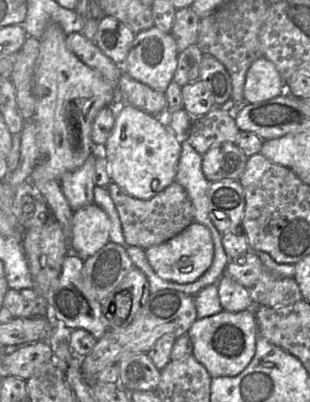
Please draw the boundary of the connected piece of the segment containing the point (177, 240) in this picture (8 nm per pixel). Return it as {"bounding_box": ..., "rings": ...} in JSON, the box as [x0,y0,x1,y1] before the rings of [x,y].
{"bounding_box":[145,222,213,284],"rings":[[[193,222],[170,240],[145,249],[145,254],[150,266],[160,278],[178,284],[189,284],[198,280],[211,266],[213,240],[207,227]]]}

